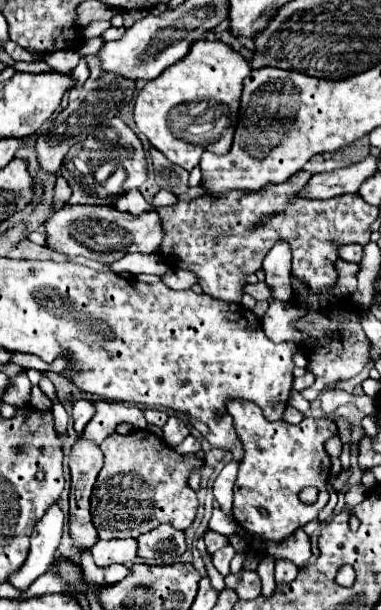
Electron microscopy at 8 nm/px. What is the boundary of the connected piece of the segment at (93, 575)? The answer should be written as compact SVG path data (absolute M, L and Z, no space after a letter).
M91 551L81 553L81 569L85 575L85 583L93 587L109 587L113 583L119 583L127 577L129 569L125 565L109 565L109 567L97 567L93 563Z

